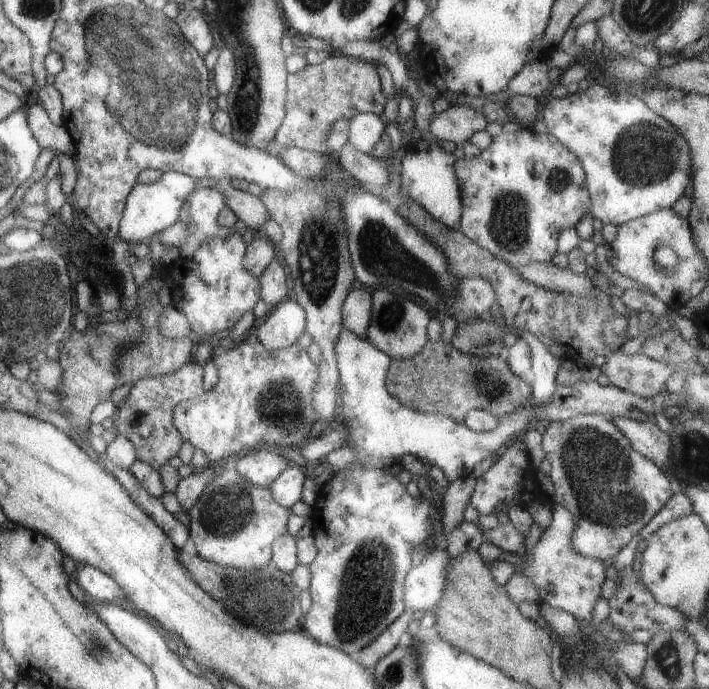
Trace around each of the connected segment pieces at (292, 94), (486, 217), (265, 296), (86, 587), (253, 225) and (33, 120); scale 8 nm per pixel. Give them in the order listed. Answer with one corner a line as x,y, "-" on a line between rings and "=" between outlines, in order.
339,52
332,54
324,62
313,66
306,64
301,72
286,76
284,115
273,139
281,145
329,154
337,160
337,153
330,152
326,145
329,127
338,118
350,119
357,112
381,116
386,99
379,85
378,65
352,56
341,56
=
531,129
500,130
478,156
454,162
462,211
457,230
479,248
490,252
511,267
527,263
546,263
556,253
556,242
562,230
574,228
588,213
590,196
584,185
584,172
579,160
549,133
535,133
=
275,259
271,260
259,275
258,283
260,286
260,299
268,306
268,310
278,305
287,294
285,272
=
79,566
79,570
75,570
71,579
94,599
99,601
114,600
122,597
122,588
107,574
91,568
91,566
=
219,180
215,189
222,192
225,206
235,213
247,229
263,232
263,224
269,216
259,197
251,195
248,191
235,189
225,180
=
28,102
26,123
40,148
53,148
57,156
71,156
74,152
67,129
63,125
54,126
39,102

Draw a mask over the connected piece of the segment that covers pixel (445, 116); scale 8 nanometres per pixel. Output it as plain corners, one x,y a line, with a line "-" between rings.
449,104
445,111
433,114
428,131
435,138
450,140
460,146
472,134
484,130
487,123
479,110
465,105

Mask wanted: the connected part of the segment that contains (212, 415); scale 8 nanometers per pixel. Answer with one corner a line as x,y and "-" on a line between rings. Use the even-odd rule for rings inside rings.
249,333
231,350
217,352
210,360
217,370
216,386
192,399
178,402
172,410
174,429
183,441
203,452
209,464
218,460
230,462
253,447
295,444
303,438
303,434
309,432
303,430
303,426
315,420
315,414
311,412
310,394
316,381
317,371
315,363
309,359
305,348
293,344
282,349
271,350
265,348
255,335

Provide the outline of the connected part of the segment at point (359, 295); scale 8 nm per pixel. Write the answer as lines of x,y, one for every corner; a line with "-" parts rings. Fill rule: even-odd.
353,287
343,299
341,305
340,326
357,336
363,337
368,325
371,310
369,292

